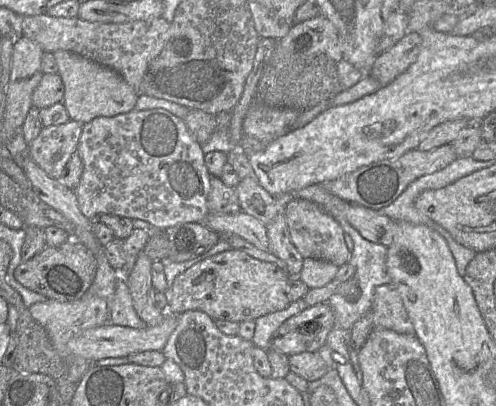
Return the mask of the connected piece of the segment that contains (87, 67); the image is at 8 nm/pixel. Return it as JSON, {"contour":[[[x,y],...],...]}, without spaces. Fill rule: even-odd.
{"contour":[[[66,50],[53,52],[64,85],[62,103],[71,120],[83,124],[97,117],[112,117],[135,108],[138,93],[114,70]]]}

